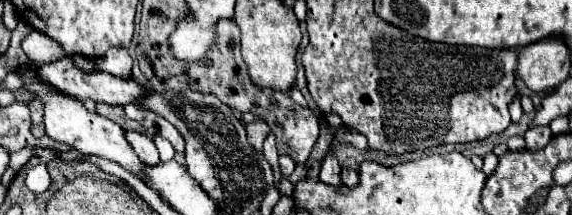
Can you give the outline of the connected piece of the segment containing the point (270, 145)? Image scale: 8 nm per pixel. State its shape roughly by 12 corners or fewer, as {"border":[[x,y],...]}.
{"border":[[275,135],[263,143],[263,154],[271,165],[276,189],[279,189],[281,171]]}

